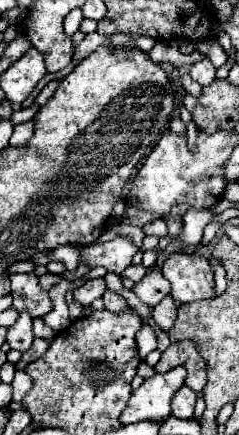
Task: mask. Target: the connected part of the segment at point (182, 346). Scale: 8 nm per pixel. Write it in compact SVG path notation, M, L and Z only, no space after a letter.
M191 340L185 342L175 342L171 344L163 354L161 360L157 362L155 370L161 372L169 372L177 366L183 366L187 370L187 380L185 384L195 392L201 394L201 390L205 388L207 376L205 376L205 364L203 358L199 356L199 352L195 352L195 346L191 344Z

